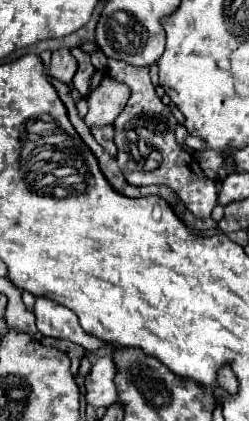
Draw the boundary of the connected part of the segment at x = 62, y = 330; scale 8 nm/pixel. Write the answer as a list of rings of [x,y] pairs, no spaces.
[[[39,297],[33,313],[37,317],[37,329],[45,337],[69,339],[69,341],[75,341],[75,343],[83,345],[87,351],[97,351],[97,349],[109,347],[105,341],[101,341],[97,337],[91,337],[89,333],[83,333],[77,315],[71,309],[59,305],[51,299]]]

